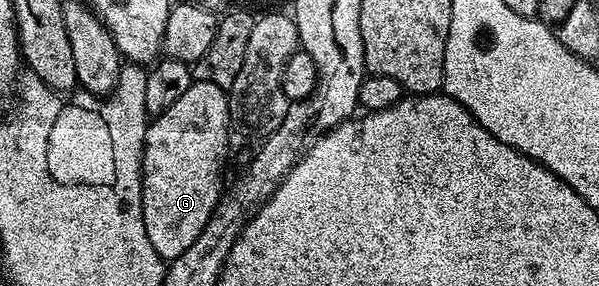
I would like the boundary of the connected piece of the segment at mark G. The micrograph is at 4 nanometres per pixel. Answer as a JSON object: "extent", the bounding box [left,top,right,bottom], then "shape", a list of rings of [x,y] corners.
{"extent":[141,80,231,263],"shape":[[[194,80],[193,84],[188,87],[179,99],[172,103],[171,107],[163,111],[162,114],[154,116],[149,123],[149,129],[145,132],[145,146],[141,152],[141,194],[143,195],[143,223],[147,227],[147,239],[151,239],[151,247],[155,247],[155,251],[160,255],[162,261],[168,263],[174,261],[179,255],[183,255],[183,251],[187,251],[187,247],[191,247],[191,243],[195,243],[195,239],[199,239],[203,227],[207,227],[207,223],[211,219],[211,215],[217,206],[217,200],[223,192],[223,184],[221,185],[221,172],[225,169],[225,156],[229,153],[229,131],[231,132],[231,124],[229,118],[229,94],[226,90],[220,89],[215,83],[210,81]]]}

